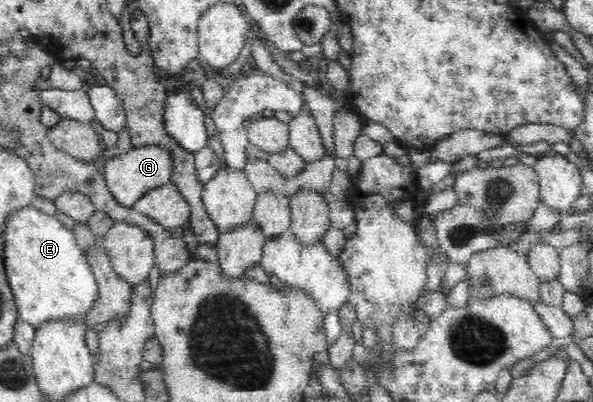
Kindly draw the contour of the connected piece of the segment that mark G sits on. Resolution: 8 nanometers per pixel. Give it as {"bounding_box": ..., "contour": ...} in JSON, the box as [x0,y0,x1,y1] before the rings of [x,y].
{"bounding_box":[104,145,174,208],"contour":[[[154,145],[133,146],[126,154],[120,154],[116,158],[106,158],[104,177],[115,201],[121,206],[133,208],[146,192],[171,183],[173,169],[174,159],[168,149]]]}

